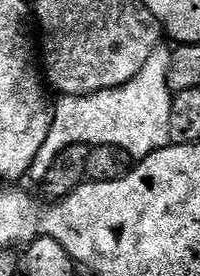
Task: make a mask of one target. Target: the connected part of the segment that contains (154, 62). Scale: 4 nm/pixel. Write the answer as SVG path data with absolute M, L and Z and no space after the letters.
M159 46L144 62L144 70L136 74L124 86L97 92L91 96L62 96L53 105L54 121L48 130L48 138L34 160L32 176L38 182L44 180L53 160L66 147L77 144L111 144L122 148L131 158L150 156L161 148L169 148L170 131L168 118L172 110L172 93L166 81L166 71L170 61L171 49Z

